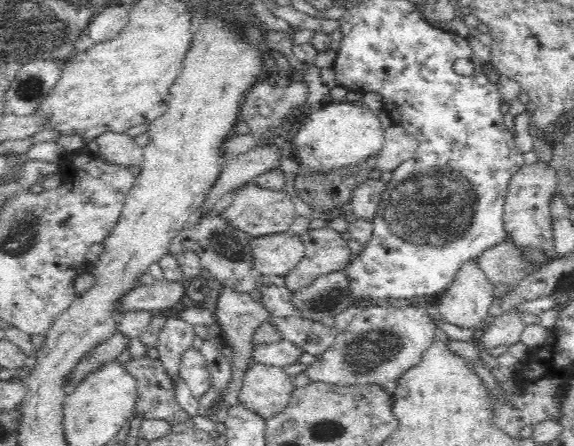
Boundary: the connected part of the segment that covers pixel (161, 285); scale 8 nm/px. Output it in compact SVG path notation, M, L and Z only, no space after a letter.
M162 278L155 280L153 285L142 285L122 299L124 313L134 310L157 313L164 309L172 309L186 294L186 283L186 280L168 281Z

